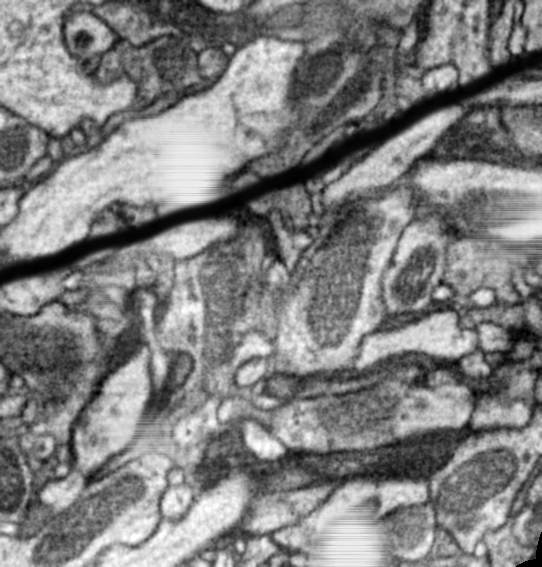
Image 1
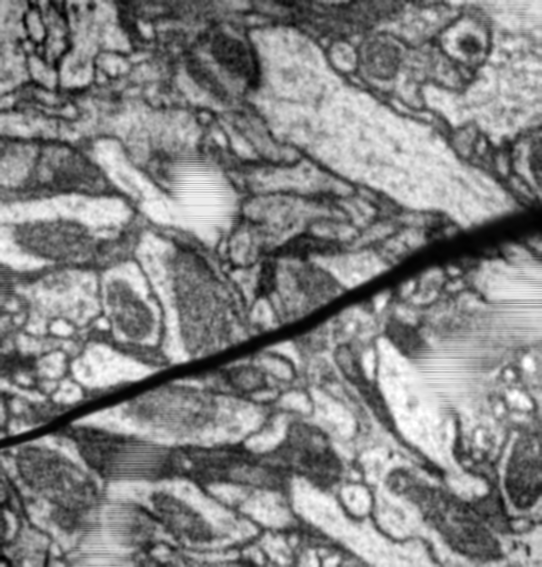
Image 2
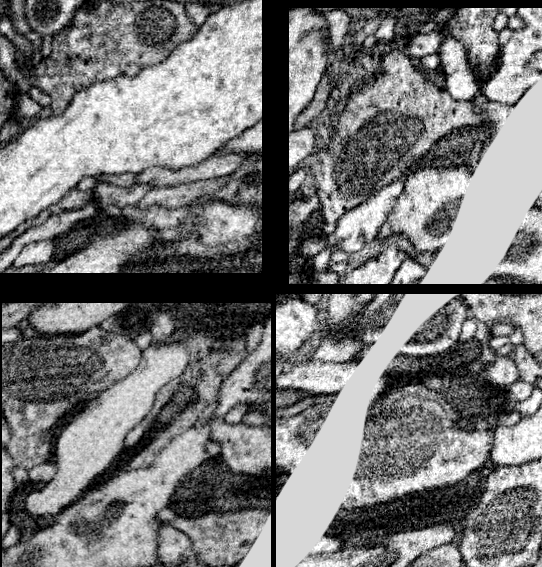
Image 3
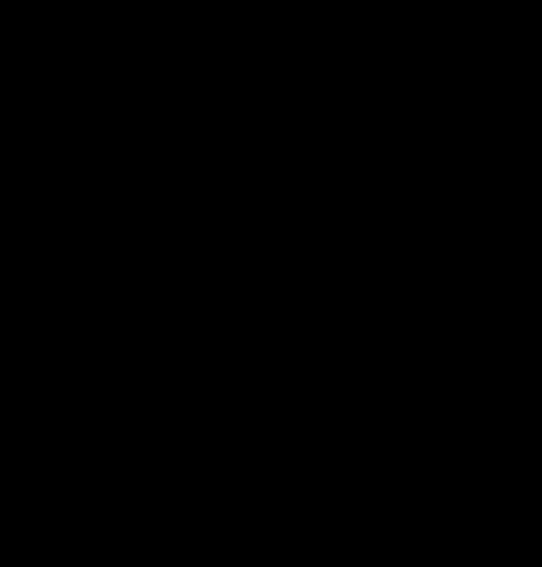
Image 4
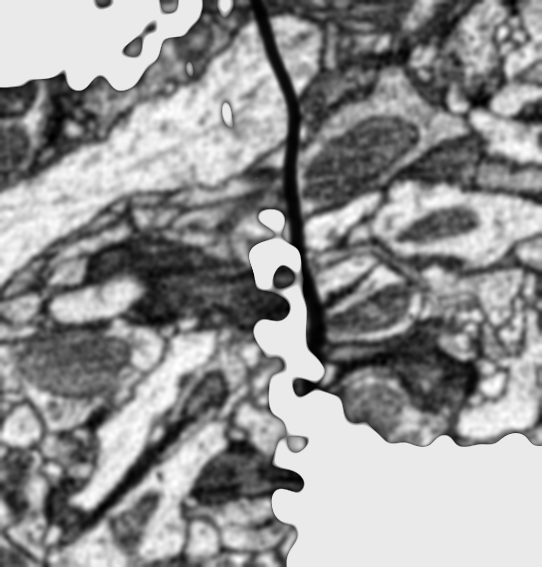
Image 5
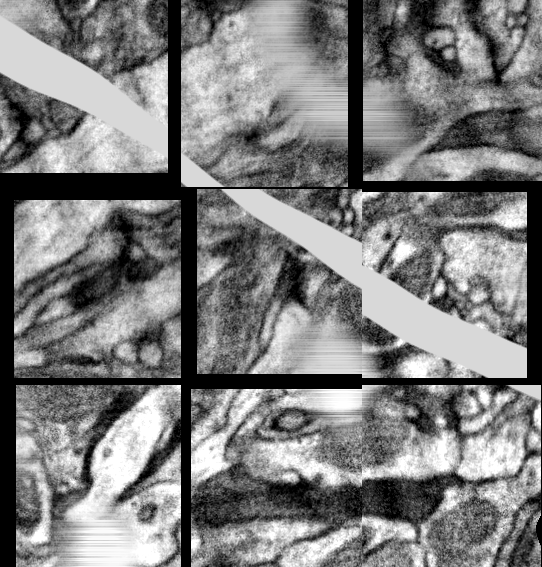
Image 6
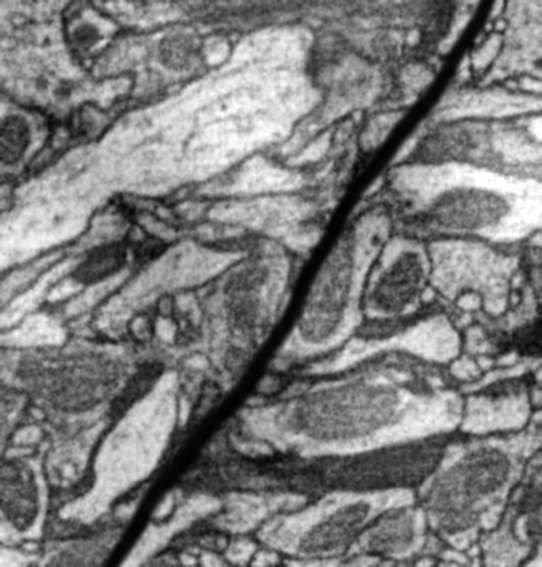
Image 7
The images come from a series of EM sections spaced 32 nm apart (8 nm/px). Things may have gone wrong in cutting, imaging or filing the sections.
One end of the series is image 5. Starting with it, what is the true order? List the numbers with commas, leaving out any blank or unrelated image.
5, 3, 6, 7, 2, 1

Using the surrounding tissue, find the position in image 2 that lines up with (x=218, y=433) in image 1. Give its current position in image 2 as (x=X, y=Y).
(x=312, y=427)

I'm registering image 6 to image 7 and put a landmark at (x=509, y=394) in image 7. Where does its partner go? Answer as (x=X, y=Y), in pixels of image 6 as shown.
(x=505, y=437)

